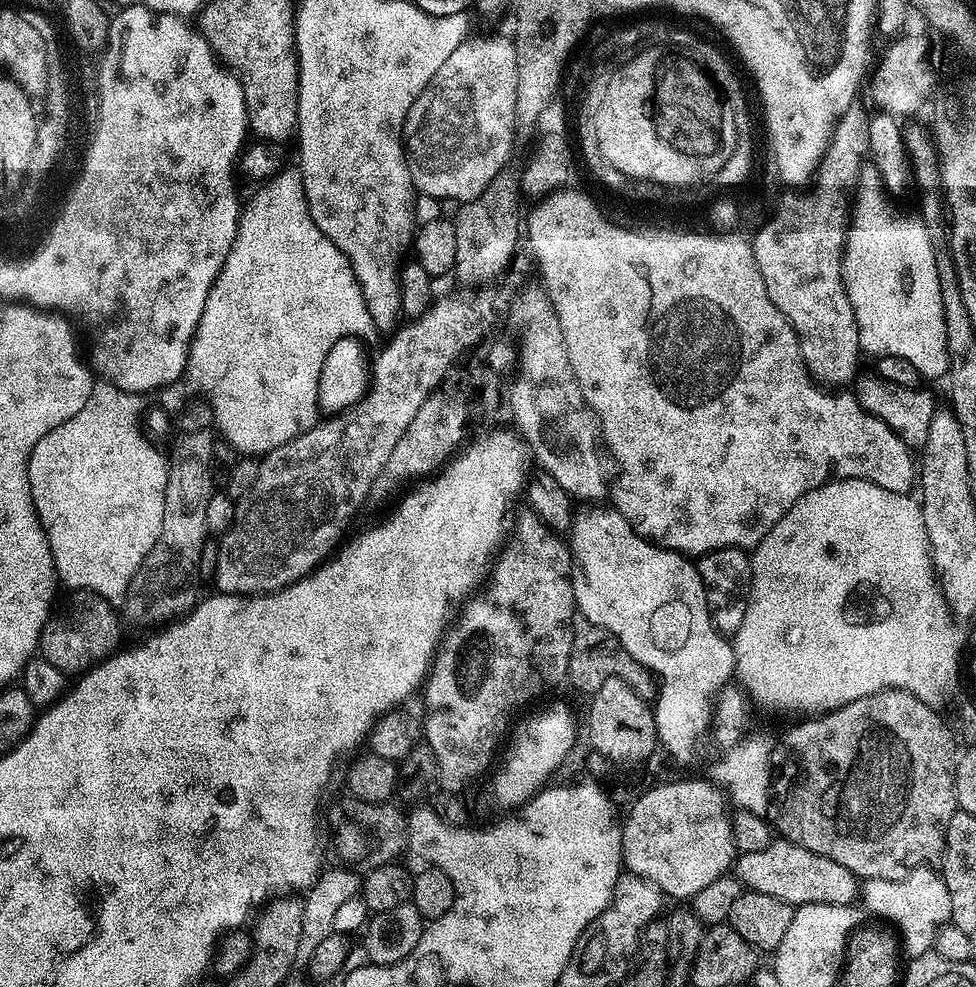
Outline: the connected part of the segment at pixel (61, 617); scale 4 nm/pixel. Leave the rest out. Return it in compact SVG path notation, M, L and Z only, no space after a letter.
M76 590L69 596L72 597L48 617L40 635L38 652L43 660L50 662L50 666L58 666L58 670L65 674L83 674L121 647L120 620L116 617L114 605L98 594Z

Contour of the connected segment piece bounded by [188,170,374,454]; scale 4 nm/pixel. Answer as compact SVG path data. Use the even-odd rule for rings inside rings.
M283 170L257 188L260 189L253 194L249 204L247 201L241 213L236 242L224 262L224 269L220 271L219 278L208 295L200 324L196 327L196 337L192 340L188 360L190 376L205 388L207 399L211 401L220 396L220 416L232 416L232 424L244 424L244 454L267 454L270 450L290 442L295 436L301 436L306 430L316 427L322 416L320 379L326 358L341 340L364 338L362 336L370 335L372 328L374 329L372 311L364 301L363 291L360 289L351 262L346 258L346 254L342 254L342 250L338 250L338 246L334 246L334 242L330 242L330 238L326 238L326 234L322 234L322 230L318 230L318 226L314 226L314 218L310 218L304 180L300 177L299 171Z

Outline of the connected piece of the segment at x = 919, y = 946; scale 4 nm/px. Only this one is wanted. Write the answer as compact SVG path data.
M931 867L914 870L904 880L865 880L862 884L863 907L892 925L902 937L909 957L933 951L936 935L952 919L950 894L939 871Z

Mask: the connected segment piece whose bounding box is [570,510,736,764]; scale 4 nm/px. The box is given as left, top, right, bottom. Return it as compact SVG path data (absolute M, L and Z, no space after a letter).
M596 510L594 512L584 512L575 517L572 521L572 531L570 533L570 551L572 553L572 585L574 586L574 598L579 615L585 616L592 624L597 624L600 628L605 628L618 643L624 647L624 652L632 660L637 660L644 668L649 668L654 675L660 679L660 693L654 700L654 715L656 717L656 739L661 749L665 748L674 759L680 764L688 764L696 756L696 747L700 744L700 739L704 735L709 735L714 724L714 701L724 691L729 683L728 679L733 679L736 671L736 649L730 643L729 637L725 633L719 632L716 624L712 621L712 611L708 609L706 594L702 586L702 578L698 574L695 563L685 553L674 552L670 548L657 548L651 540L644 540L632 529L630 522L626 522L623 514L615 510Z

